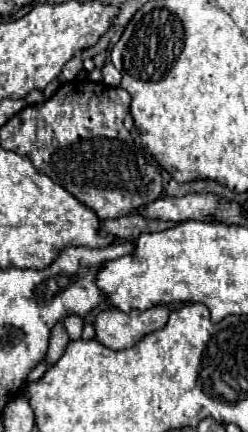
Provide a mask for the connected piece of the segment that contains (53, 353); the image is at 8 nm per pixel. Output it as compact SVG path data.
M57 322L57 324L51 328L49 350L47 350L47 366L55 364L55 362L61 358L67 342L69 342L69 336L67 336L67 332L65 332L65 326L63 326L61 322Z

